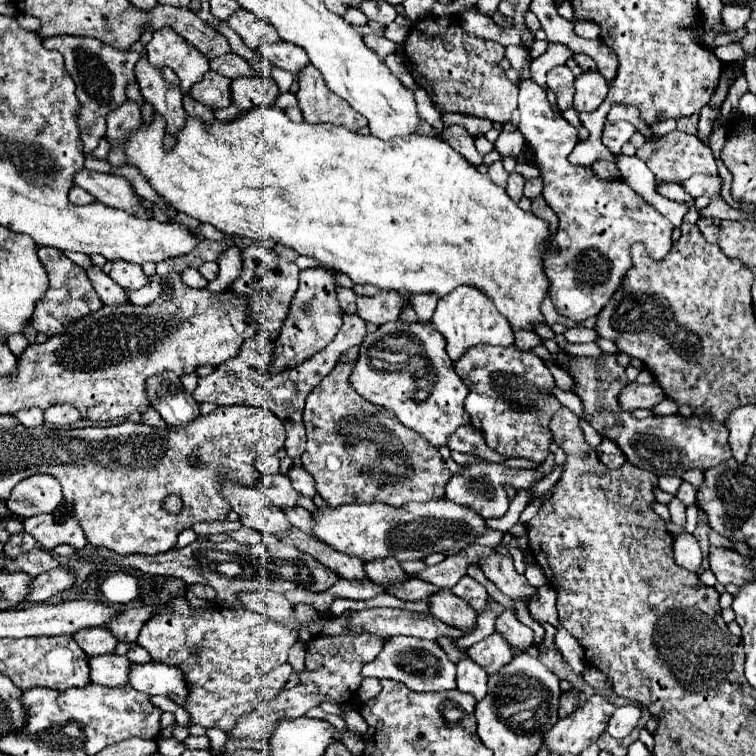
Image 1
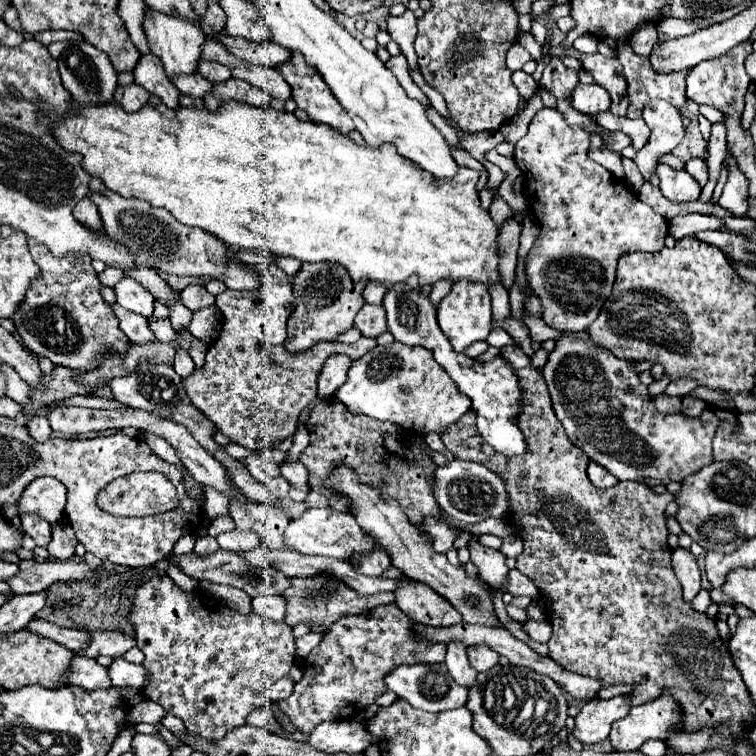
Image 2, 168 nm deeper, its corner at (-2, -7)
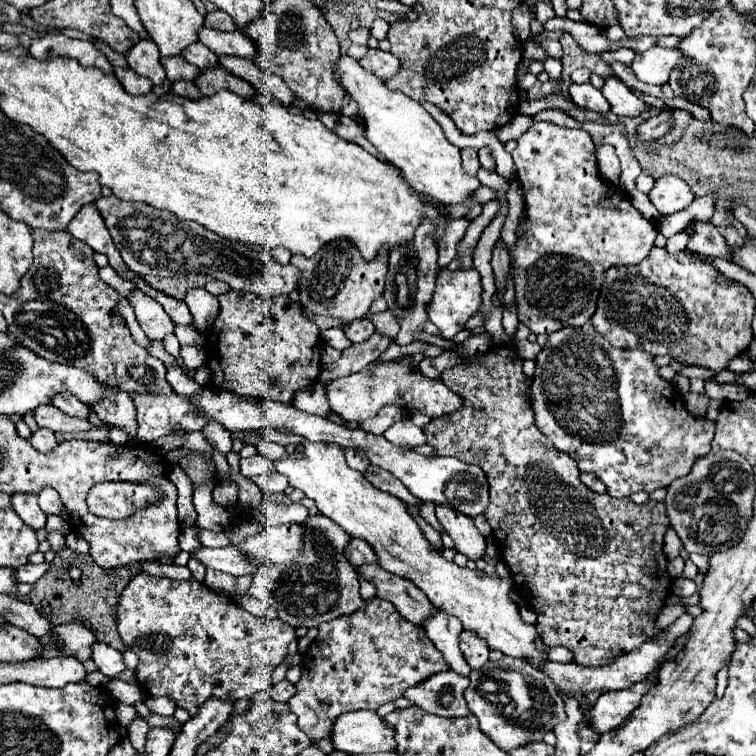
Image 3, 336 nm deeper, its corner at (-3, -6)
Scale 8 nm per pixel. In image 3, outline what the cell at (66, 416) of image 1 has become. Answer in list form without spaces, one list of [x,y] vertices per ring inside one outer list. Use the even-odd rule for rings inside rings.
[[[46,405],[46,407],[38,407],[34,411],[34,419],[38,423],[38,427],[46,427],[54,433],[58,431],[88,431],[94,425],[86,419],[70,419],[68,415],[62,415],[62,411],[58,411],[54,405]]]

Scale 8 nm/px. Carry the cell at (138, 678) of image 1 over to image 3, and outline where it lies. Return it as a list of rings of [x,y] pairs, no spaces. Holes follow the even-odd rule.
[[[94,643],[92,645],[92,661],[96,663],[98,671],[110,679],[114,679],[120,671],[126,669],[122,663],[122,653],[112,649],[106,643]]]

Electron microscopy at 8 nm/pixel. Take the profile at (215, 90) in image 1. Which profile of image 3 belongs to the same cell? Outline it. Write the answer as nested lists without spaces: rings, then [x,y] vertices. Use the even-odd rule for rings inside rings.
[[[176,55],[176,57],[162,57],[160,63],[162,63],[162,67],[164,67],[164,71],[166,71],[166,77],[168,77],[170,81],[178,81],[178,79],[194,81],[196,75],[200,73],[198,67],[186,63],[180,55]]]

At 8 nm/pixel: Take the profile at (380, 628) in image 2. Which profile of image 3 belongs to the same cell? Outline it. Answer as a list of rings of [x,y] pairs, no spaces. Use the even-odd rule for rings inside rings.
[[[370,599],[364,607],[350,615],[342,615],[330,623],[322,623],[318,627],[318,637],[310,643],[308,651],[302,657],[300,663],[302,677],[296,683],[298,693],[288,701],[288,707],[298,717],[298,727],[312,739],[324,739],[330,737],[334,721],[348,711],[360,711],[360,709],[378,709],[384,703],[396,701],[398,697],[404,697],[404,691],[408,687],[414,687],[428,677],[446,671],[448,663],[444,661],[442,653],[426,639],[426,635],[420,631],[418,625],[402,619],[398,611],[394,611],[392,603],[386,603],[384,599]]]

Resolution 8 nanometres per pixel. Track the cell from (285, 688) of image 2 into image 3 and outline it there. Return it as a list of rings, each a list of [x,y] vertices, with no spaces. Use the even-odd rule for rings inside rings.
[[[286,679],[270,687],[270,695],[272,695],[274,701],[284,701],[286,703],[294,693],[296,693],[296,687],[290,681],[286,681]]]

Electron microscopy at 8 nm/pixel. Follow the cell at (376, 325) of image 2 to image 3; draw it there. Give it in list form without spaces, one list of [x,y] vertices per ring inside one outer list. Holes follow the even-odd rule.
[[[358,319],[358,321],[352,321],[350,325],[344,327],[344,335],[346,335],[352,343],[362,343],[362,341],[366,341],[372,333],[374,333],[374,325],[372,325],[368,319]]]

